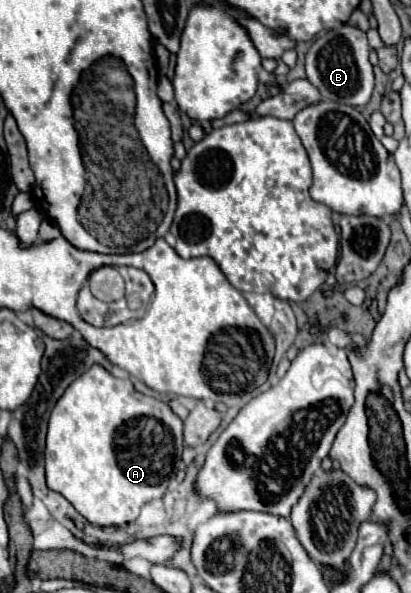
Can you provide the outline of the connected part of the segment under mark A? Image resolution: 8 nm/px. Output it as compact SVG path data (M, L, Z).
M92 366L90 370L86 370L84 374L80 374L80 378L76 378L76 382L72 382L64 390L64 394L60 396L60 400L52 408L44 452L45 476L48 488L60 492L90 524L96 524L96 526L122 526L122 524L134 522L138 518L138 514L140 514L140 508L146 502L154 500L154 498L162 498L164 492L166 492L166 488L168 488L170 476L174 472L174 442L176 442L176 438L174 438L172 428L182 428L182 420L172 412L172 408L168 404L164 404L164 402L160 402L156 398L150 398L150 396L138 392L134 388L132 380L128 380L128 378L116 378L104 366Z

